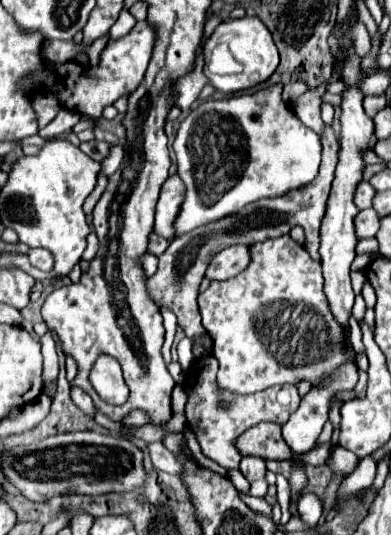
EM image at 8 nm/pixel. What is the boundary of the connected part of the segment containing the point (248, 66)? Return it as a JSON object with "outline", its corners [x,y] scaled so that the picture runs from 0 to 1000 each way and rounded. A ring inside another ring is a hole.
{"outline":[[[621,32],[621,36],[570,39],[545,58],[545,65],[524,77],[524,88],[519,88],[524,103],[535,103],[550,92],[550,84],[560,84],[560,80],[581,80],[586,92],[591,92],[591,99],[596,99],[596,107],[621,121],[621,133],[611,140],[529,140],[535,151],[540,151],[540,159],[555,170],[565,170],[565,174],[591,178],[591,174],[637,166],[637,163],[647,163],[657,155],[673,155],[673,151],[683,151],[698,140],[698,133],[714,121],[714,99],[708,99],[708,88],[698,80],[693,58],[668,43],[662,32]]]}

